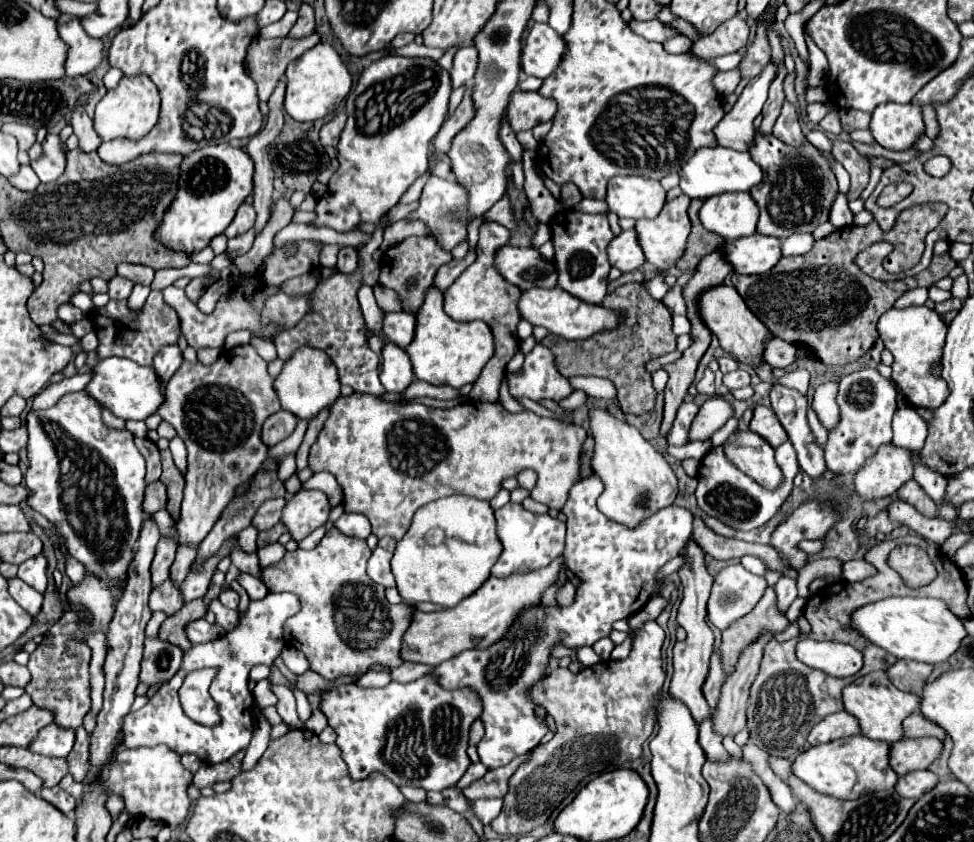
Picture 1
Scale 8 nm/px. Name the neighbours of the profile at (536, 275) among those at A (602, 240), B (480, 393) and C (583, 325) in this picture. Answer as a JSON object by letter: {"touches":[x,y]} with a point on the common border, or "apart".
{"A":{"touches":[556,272]},"B":{"touches":[500,271]},"C":{"touches":[540,287]}}

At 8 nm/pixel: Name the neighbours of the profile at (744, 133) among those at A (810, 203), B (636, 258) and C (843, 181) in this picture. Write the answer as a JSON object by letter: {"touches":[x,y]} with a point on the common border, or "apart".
{"A":{"touches":[753,140]},"B":"apart","C":"apart"}

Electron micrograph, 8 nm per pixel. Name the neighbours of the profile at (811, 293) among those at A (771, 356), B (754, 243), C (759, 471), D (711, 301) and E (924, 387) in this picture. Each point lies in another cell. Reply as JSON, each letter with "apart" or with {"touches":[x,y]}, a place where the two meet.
{"A":{"touches":[784,340]},"B":{"touches":[758,273]},"C":"apart","D":{"touches":[751,310]},"E":{"touches":[879,318]}}

